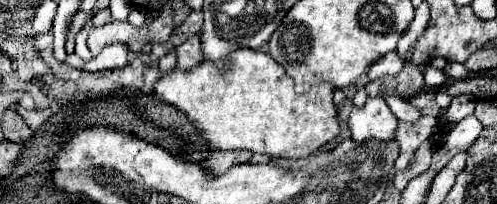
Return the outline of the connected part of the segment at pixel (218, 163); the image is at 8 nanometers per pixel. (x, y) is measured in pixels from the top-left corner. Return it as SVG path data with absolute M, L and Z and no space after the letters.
M211 151L211 155L207 157L207 161L203 161L203 165L209 167L209 171L213 173L221 173L227 171L231 163L247 163L251 155L253 155L251 151Z

